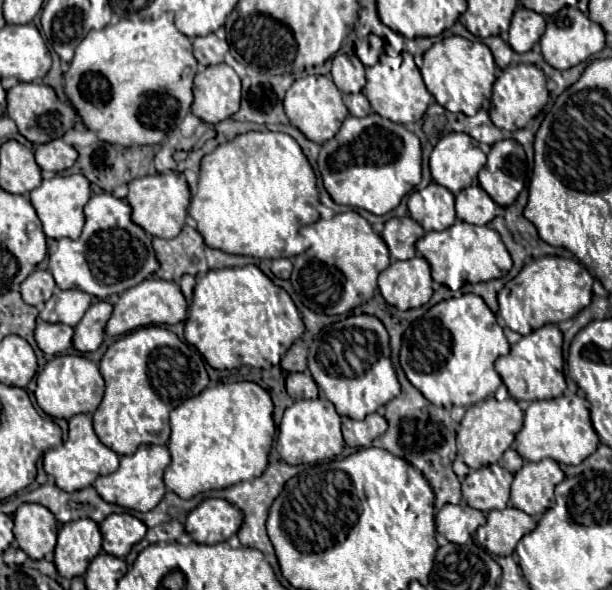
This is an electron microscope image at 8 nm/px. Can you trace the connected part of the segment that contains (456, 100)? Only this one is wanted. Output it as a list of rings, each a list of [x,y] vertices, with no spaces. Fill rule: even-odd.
[[[449,36],[435,42],[423,54],[421,76],[427,90],[443,108],[447,108],[449,112],[463,112],[465,116],[475,116],[481,104],[491,98],[491,88],[495,82],[495,60],[491,50],[481,40]]]

